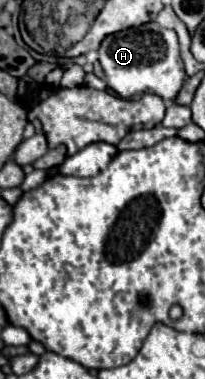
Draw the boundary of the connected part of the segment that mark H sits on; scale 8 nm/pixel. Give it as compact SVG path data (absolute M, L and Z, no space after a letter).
M143 23L137 27L129 27L125 31L107 35L99 47L99 63L103 67L107 85L119 97L133 97L137 93L153 91L167 101L177 97L185 81L183 61L179 57L179 43L175 33L159 33L157 23Z

